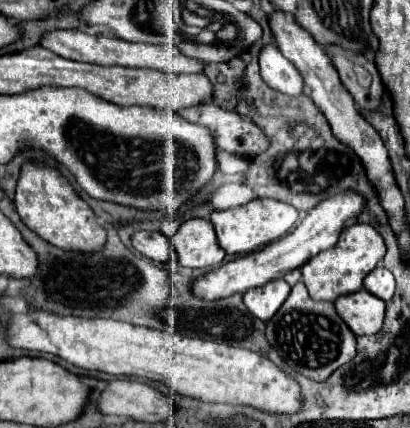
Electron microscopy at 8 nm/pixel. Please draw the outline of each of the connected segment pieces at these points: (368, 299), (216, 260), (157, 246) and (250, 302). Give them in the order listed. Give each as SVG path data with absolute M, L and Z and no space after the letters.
M358 290L354 294L338 298L334 304L340 318L356 336L378 334L382 330L386 302L382 302L368 290Z
M192 218L180 224L176 236L170 238L174 252L182 266L188 268L212 268L220 266L226 252L216 240L216 232L210 220Z
M146 230L134 232L132 246L142 256L146 256L154 262L168 262L168 258L170 258L170 244L162 232L146 232Z
M280 278L280 280L272 280L264 286L258 286L256 290L248 290L244 294L244 304L246 308L250 308L250 312L260 318L260 320L268 320L276 314L276 310L284 304L284 300L290 294L290 284Z

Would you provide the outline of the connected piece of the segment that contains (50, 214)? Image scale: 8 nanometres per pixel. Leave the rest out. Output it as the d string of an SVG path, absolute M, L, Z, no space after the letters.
M44 162L22 164L20 178L16 184L14 204L24 224L54 246L66 250L96 252L106 242L106 230L94 222L92 208L76 194L72 184L56 168Z

